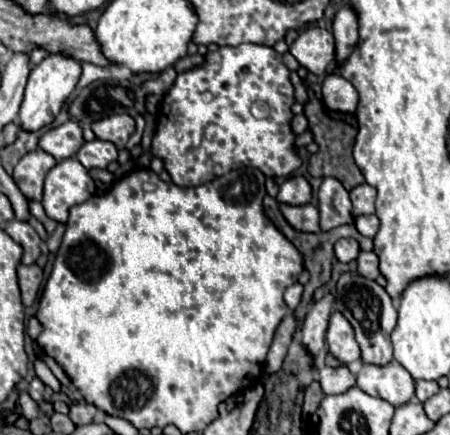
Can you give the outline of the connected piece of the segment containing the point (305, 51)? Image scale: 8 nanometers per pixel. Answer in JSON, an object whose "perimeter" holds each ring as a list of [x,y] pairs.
{"perimeter":[[[317,25],[309,26],[292,42],[290,54],[312,74],[324,74],[336,58],[334,34]]]}

